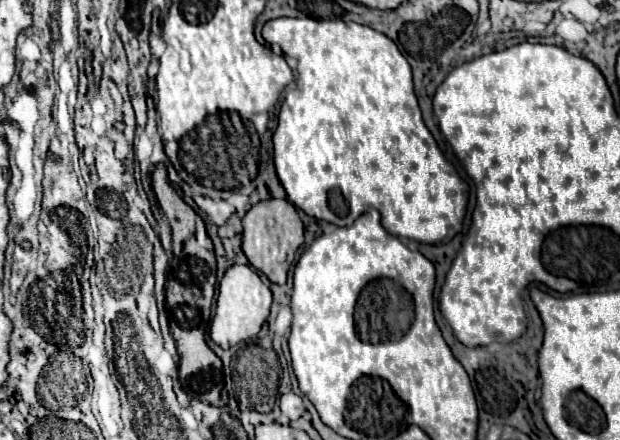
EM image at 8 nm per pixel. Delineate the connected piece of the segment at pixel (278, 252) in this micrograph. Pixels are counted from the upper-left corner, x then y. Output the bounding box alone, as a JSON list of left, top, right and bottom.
[242,200,304,284]

